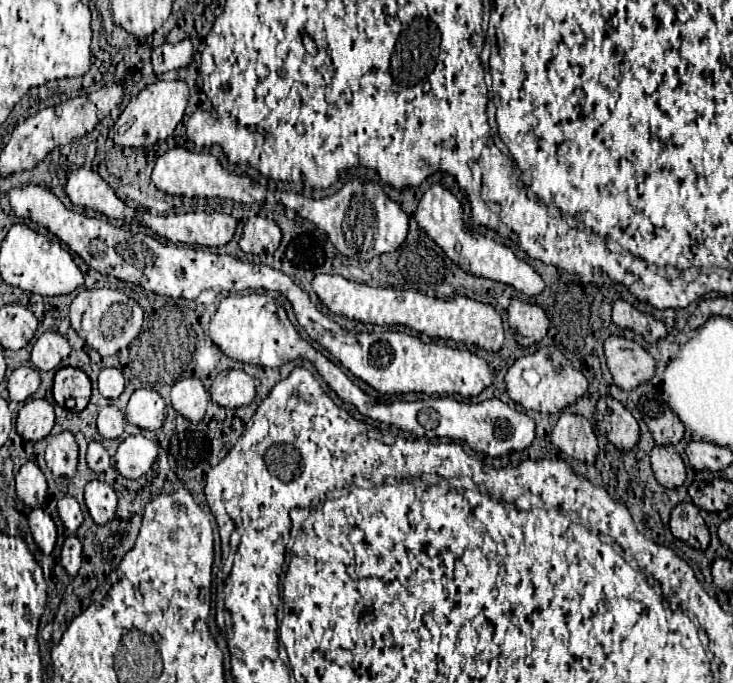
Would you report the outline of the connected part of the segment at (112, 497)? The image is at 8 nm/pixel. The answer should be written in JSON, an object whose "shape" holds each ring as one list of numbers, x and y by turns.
{"shape":[[91,480,85,486,85,504,95,524,105,524,115,516,117,494,109,484,101,480]]}

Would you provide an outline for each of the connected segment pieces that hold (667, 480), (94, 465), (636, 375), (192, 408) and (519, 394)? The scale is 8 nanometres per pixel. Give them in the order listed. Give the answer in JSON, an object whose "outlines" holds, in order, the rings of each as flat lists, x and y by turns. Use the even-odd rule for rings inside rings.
{"outlines":[[[655,446,651,452,651,466,663,488,679,488,685,482,685,464,673,446]],[[91,442,87,448,87,466,101,476,109,468,109,454,101,442]],[[609,336,605,342,605,356,613,382,621,390,629,392,639,384,649,382,655,374,651,354,633,340]],[[181,378,171,388,171,406,189,422,201,422,209,402,209,392,197,378]],[[555,346,539,348,535,354,519,358,509,368,509,372,505,376,505,386,507,386,509,398,515,404,519,404,523,410,535,410,535,412,547,412,547,414,555,414,571,404,575,404,589,388,587,378,581,372,577,372,573,368,573,364],[527,370,533,370,539,376,539,382,533,382,533,384,527,382,523,376]]]}

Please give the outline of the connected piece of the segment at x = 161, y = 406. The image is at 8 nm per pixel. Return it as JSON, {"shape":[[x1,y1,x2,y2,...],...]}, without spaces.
{"shape":[[135,390,127,408,125,418,131,426,137,426,141,430,159,430,163,426,163,420,167,416,165,402,155,390]]}

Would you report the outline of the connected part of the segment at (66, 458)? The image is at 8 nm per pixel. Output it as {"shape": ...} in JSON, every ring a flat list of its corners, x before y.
{"shape":[[61,432,57,436,51,436,47,450,45,450,45,462,55,478,71,478,77,472,77,442,71,432]]}

